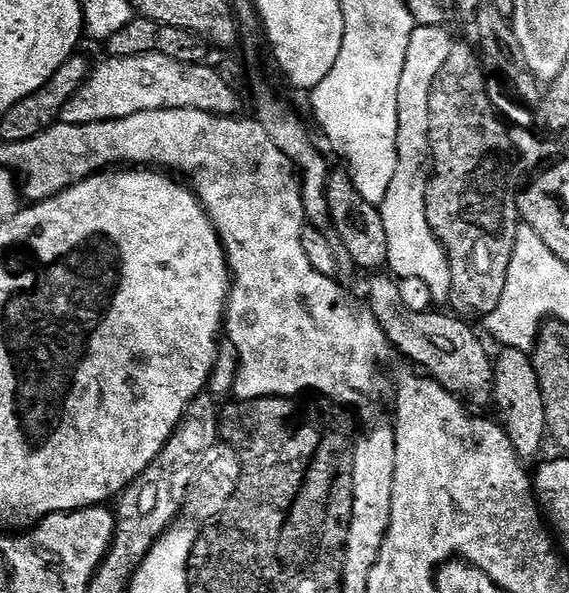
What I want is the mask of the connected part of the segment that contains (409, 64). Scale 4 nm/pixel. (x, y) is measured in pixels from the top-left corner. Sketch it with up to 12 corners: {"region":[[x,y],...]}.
{"region":[[415,26],[396,92],[396,176],[381,204],[388,270],[446,304],[452,268],[428,224],[428,96],[456,44]]}

